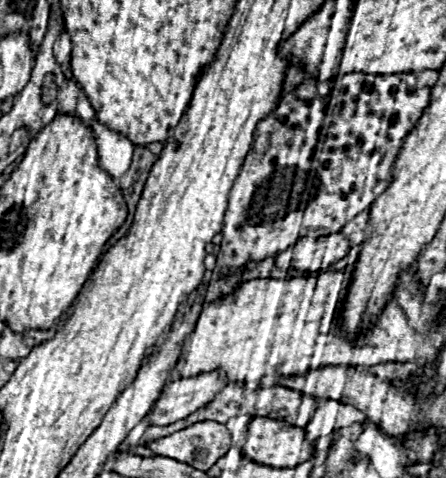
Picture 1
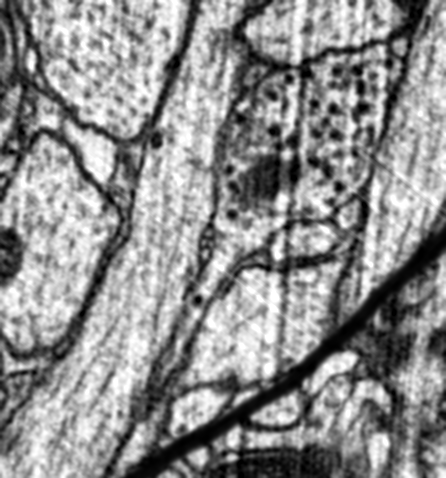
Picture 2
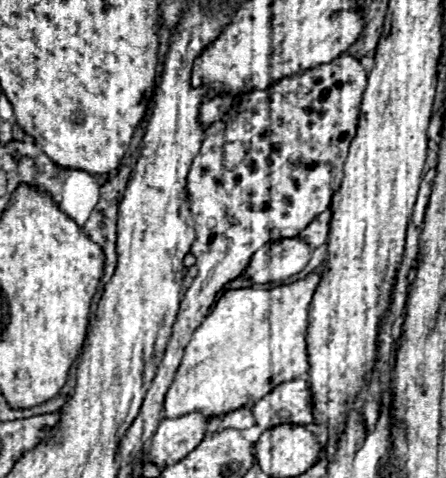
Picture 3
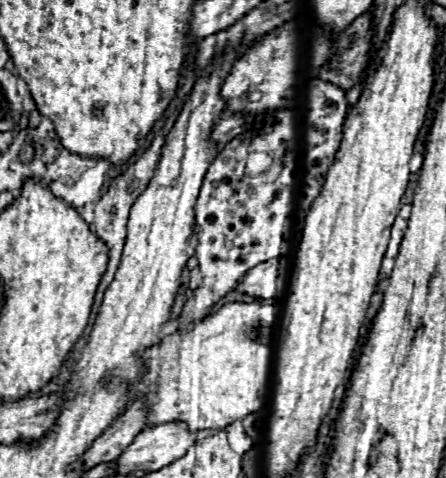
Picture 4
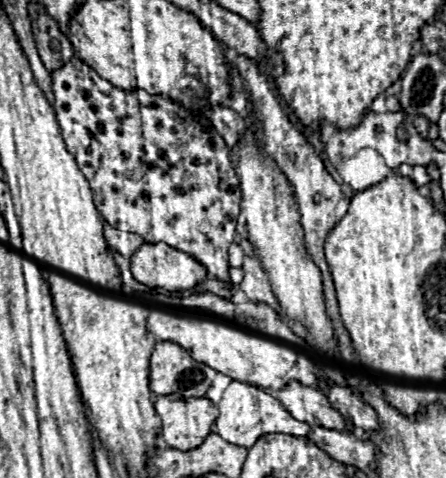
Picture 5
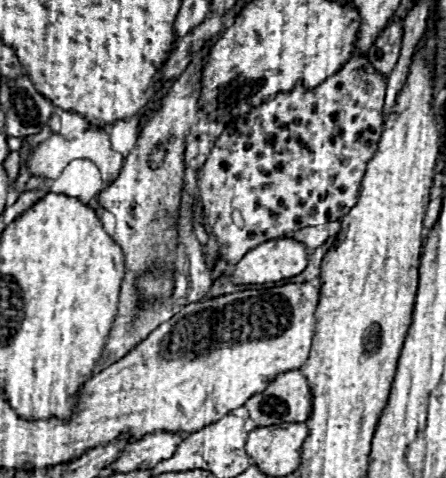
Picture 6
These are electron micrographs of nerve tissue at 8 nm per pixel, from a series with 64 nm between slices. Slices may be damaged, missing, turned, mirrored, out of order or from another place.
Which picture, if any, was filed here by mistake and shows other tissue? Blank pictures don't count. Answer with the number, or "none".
none

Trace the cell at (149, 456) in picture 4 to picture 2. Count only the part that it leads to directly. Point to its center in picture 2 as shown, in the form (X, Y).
(189, 414)

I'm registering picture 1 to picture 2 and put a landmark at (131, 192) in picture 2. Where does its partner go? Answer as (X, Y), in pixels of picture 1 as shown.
(142, 191)

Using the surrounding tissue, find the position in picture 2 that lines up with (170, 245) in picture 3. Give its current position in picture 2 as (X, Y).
(187, 216)

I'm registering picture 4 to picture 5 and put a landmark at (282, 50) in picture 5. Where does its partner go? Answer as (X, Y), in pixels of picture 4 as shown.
(153, 77)

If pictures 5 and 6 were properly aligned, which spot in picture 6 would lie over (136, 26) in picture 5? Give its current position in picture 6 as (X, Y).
(299, 19)

